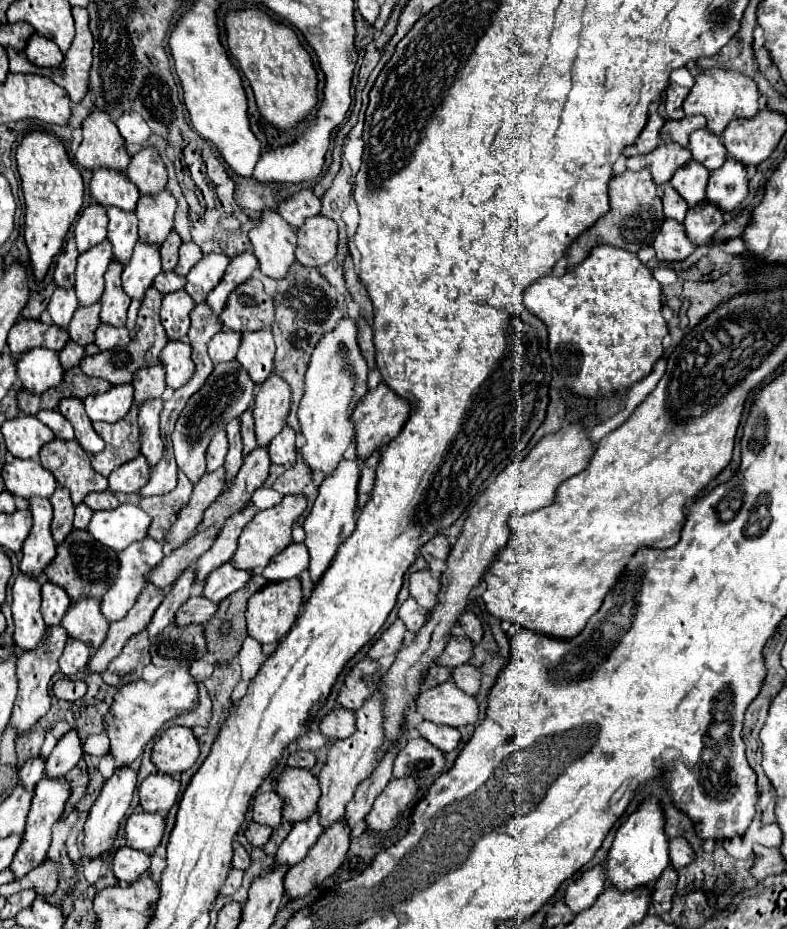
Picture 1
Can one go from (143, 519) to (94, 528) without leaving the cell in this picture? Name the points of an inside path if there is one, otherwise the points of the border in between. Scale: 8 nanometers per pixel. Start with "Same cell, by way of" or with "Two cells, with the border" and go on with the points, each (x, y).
Same cell, by way of (116, 524)

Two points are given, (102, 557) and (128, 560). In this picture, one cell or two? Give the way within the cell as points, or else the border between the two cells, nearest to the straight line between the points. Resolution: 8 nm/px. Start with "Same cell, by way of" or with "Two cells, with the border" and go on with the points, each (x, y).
Two cells, with the border (100, 600), (102, 600), (103, 595), (105, 595), (105, 593), (108, 591), (108, 588), (112, 586), (112, 582), (116, 579), (118, 571), (117, 552)

